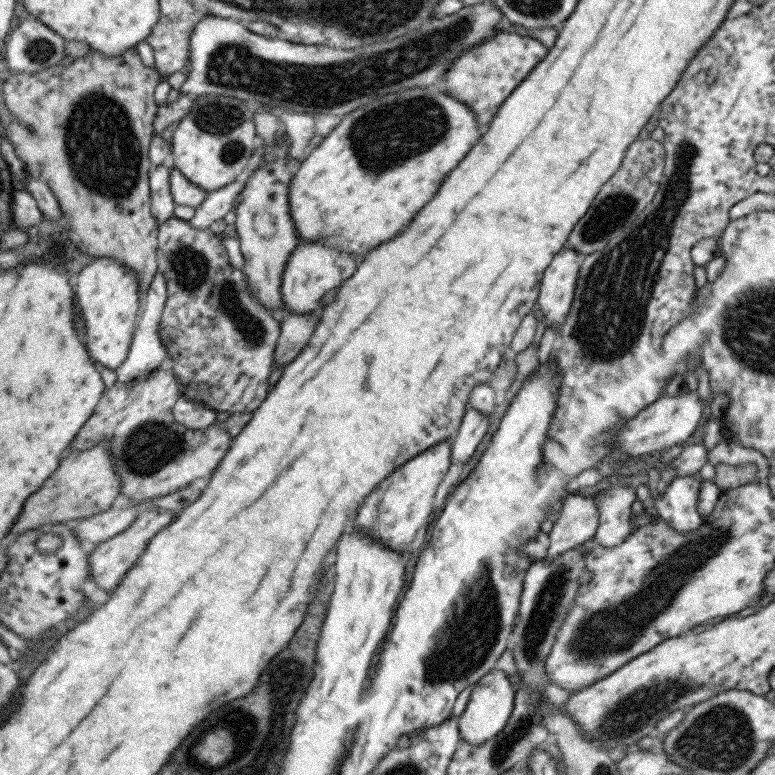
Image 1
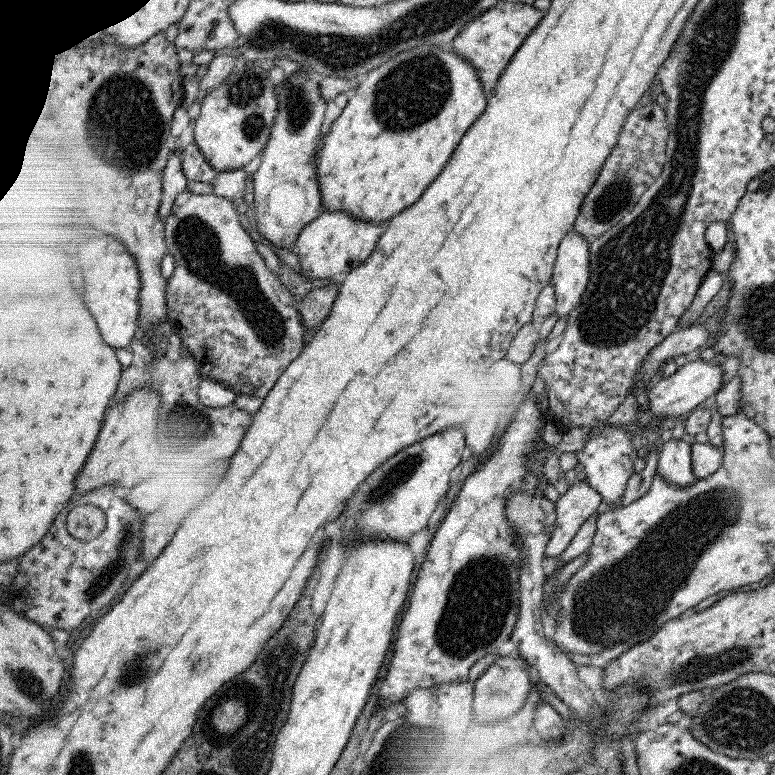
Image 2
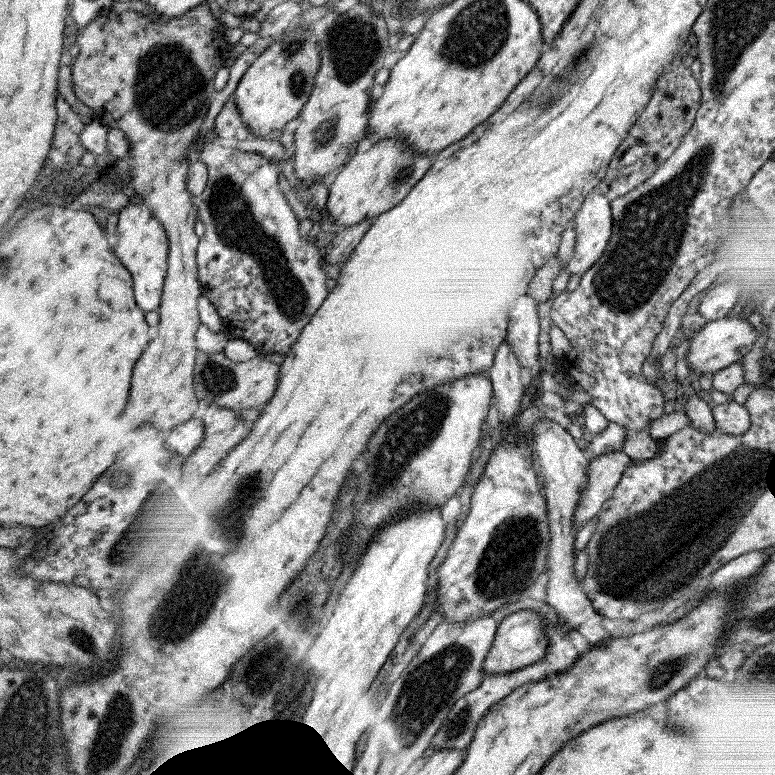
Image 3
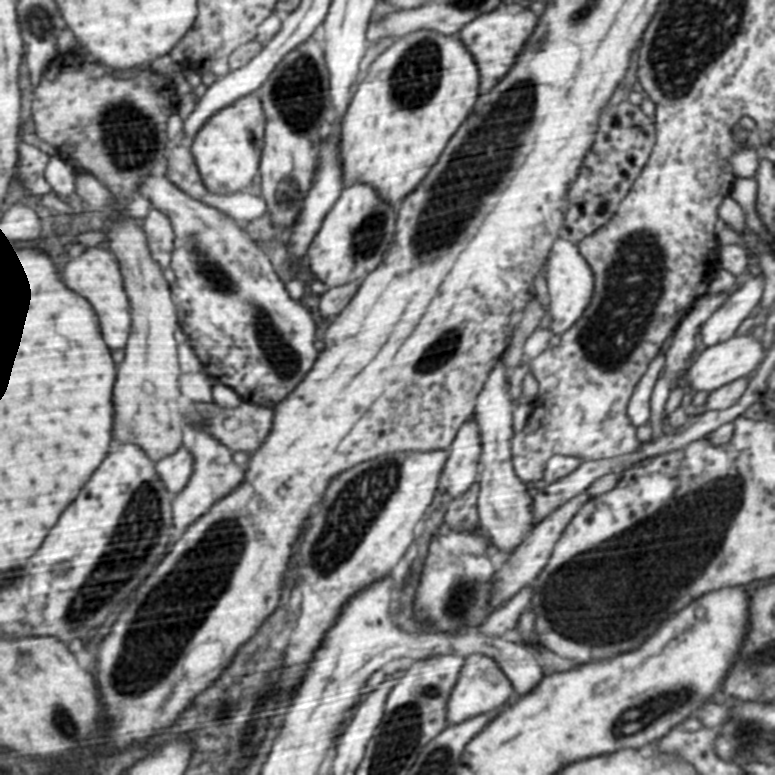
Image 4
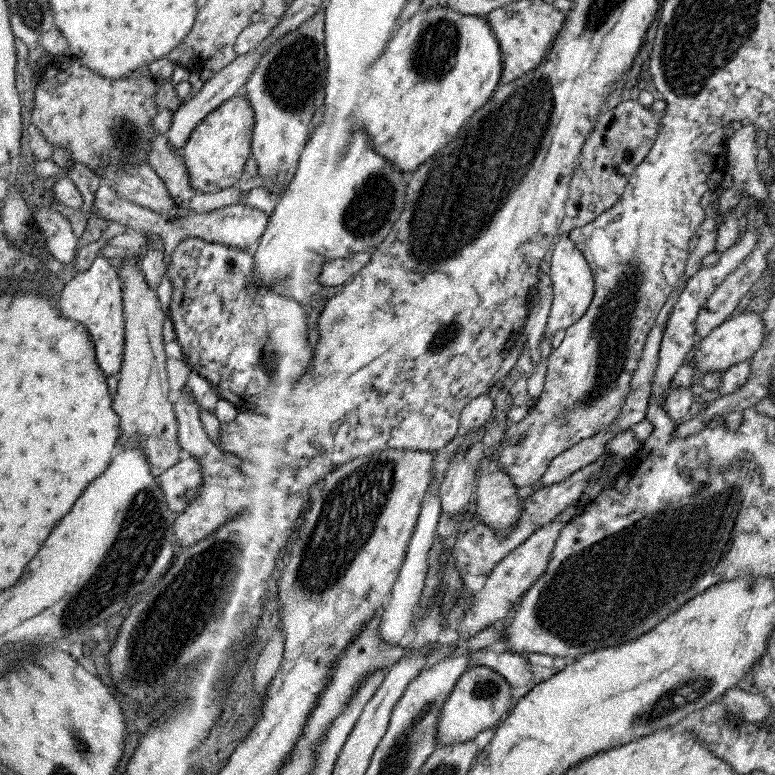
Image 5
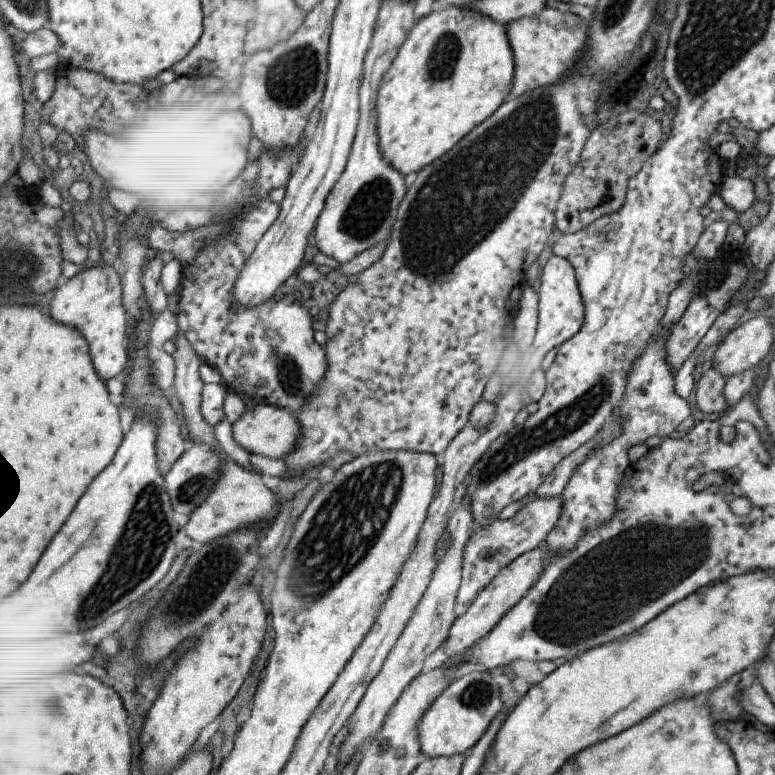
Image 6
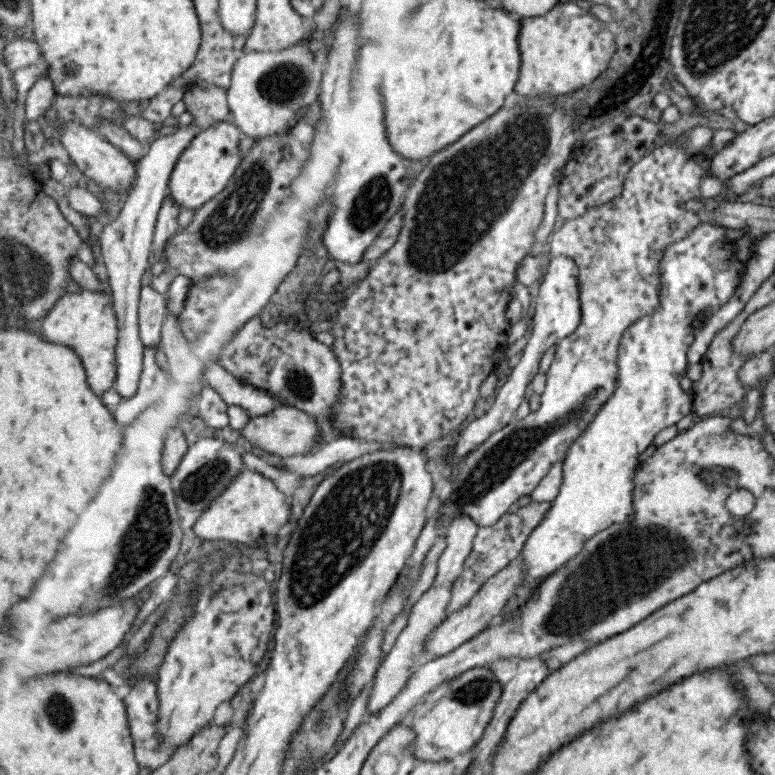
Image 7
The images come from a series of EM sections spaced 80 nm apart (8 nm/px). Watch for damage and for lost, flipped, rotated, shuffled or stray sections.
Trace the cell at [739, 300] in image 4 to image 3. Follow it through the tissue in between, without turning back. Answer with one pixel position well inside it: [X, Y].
[713, 307]

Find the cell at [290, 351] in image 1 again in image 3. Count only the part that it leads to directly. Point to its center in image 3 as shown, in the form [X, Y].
[345, 244]

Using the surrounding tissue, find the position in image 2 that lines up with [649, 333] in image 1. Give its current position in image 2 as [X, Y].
[662, 311]

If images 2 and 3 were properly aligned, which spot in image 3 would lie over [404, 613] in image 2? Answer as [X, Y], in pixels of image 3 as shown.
[440, 557]

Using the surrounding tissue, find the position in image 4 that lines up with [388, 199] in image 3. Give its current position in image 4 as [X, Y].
[361, 269]

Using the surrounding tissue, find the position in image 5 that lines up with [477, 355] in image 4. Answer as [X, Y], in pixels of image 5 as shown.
[484, 346]

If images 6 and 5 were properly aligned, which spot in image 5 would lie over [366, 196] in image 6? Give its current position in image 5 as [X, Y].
[368, 187]

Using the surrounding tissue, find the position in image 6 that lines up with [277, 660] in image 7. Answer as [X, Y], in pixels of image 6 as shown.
[274, 664]

